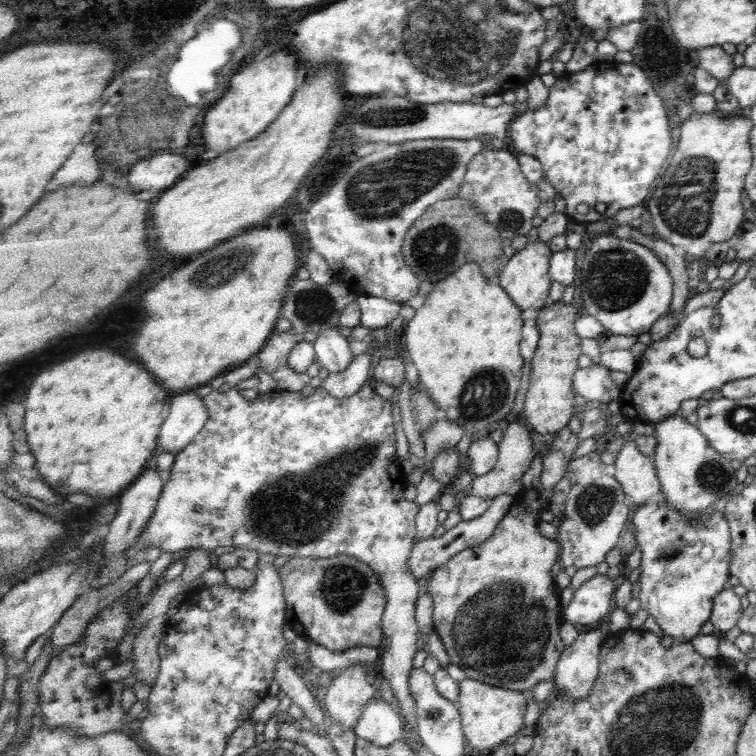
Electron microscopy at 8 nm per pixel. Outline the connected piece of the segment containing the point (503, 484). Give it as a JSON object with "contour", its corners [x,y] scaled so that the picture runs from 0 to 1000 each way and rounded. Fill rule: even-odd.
{"contour":[[[681,557],[673,562],[667,571],[665,582],[660,586],[663,608],[651,624],[638,630],[630,630],[626,635],[624,646],[616,649],[616,652],[604,655],[607,660],[606,671],[594,679],[586,694],[591,701],[604,698],[604,696],[612,690],[611,664],[614,664],[614,659],[638,656],[638,659],[643,659],[643,661],[653,663],[659,656],[664,656],[664,653],[675,653],[675,656],[685,657],[690,651],[702,651],[692,636],[693,628],[704,619],[708,606],[710,604],[709,598],[706,598],[706,582],[704,582],[702,573],[702,567],[687,557]]]}

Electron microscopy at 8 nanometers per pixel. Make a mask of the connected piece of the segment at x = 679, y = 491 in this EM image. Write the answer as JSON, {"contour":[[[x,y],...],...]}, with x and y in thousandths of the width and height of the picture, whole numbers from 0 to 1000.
{"contour":[[[899,546],[869,557],[866,571],[870,579],[862,607],[872,628],[873,649],[878,651],[878,664],[894,677],[929,677],[976,643],[975,622],[968,619],[966,610],[947,598],[922,562],[909,558]]]}

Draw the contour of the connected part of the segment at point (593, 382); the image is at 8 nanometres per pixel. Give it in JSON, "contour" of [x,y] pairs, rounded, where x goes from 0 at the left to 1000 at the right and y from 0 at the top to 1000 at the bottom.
{"contour":[[[788,481],[767,487],[761,497],[761,515],[779,529],[802,533],[817,529],[824,516],[810,503],[807,488]]]}

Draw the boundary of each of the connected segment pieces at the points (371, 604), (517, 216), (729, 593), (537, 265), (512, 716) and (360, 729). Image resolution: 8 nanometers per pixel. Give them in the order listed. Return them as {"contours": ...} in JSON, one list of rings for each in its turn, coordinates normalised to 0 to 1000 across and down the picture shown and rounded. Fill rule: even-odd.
{"contours":[[[[462,734],[429,739],[389,737],[370,754],[378,795],[384,800],[382,828],[394,841],[443,861],[474,854],[500,857],[508,851],[507,825],[515,795],[503,759],[489,747]]],[[[647,193],[624,212],[607,262],[627,265],[635,280],[660,302],[671,320],[704,307],[706,288],[718,267],[713,245],[697,235],[683,201],[655,198]]],[[[955,780],[944,791],[938,817],[944,831],[955,836],[963,836],[963,833],[975,827],[983,811],[979,792],[970,780]]],[[[709,317],[700,320],[694,329],[683,336],[671,347],[664,362],[663,376],[671,382],[672,389],[693,410],[710,409],[712,411],[725,405],[733,369],[729,364],[729,347],[733,335],[725,320]]],[[[622,896],[608,899],[608,907],[611,918],[602,931],[612,943],[614,966],[624,988],[635,995],[643,992],[648,995],[667,985],[672,976],[689,972],[696,962],[696,937],[698,937],[698,923],[704,922],[702,917],[661,910],[659,906]]],[[[501,921],[484,934],[476,958],[468,963],[468,968],[475,976],[513,988],[536,976],[536,955],[521,939],[521,934]]]]}

